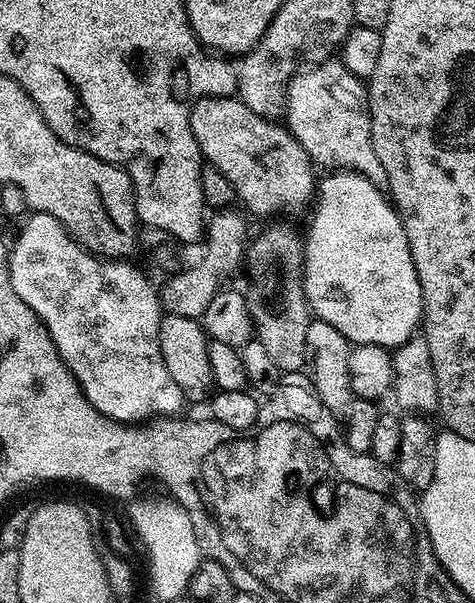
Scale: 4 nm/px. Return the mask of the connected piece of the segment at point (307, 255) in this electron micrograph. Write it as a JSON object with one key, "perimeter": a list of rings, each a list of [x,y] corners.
{"perimeter":[[[332,171],[319,178],[314,209],[315,205],[312,230],[308,237],[306,233],[303,238],[302,286],[309,310],[319,320],[342,331],[344,338],[352,345],[381,345],[391,351],[408,341],[421,328],[424,300],[418,275],[414,271],[414,261],[410,259],[406,231],[391,200],[375,182],[357,173]]]}

